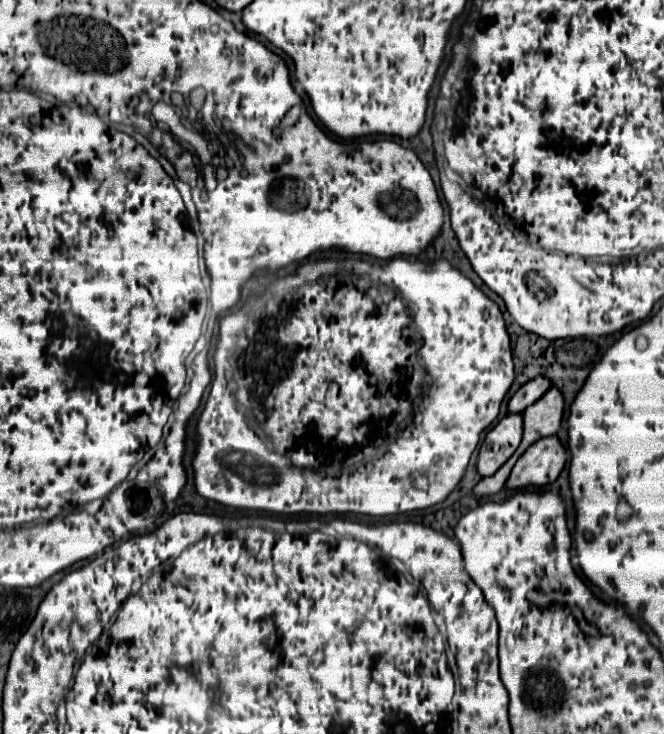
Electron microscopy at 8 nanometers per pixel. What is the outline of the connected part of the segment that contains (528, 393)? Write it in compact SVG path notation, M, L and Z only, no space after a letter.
M536 376L534 380L522 384L514 396L508 400L508 412L510 414L520 414L524 412L530 404L534 404L546 390L550 388L550 380L544 376Z

